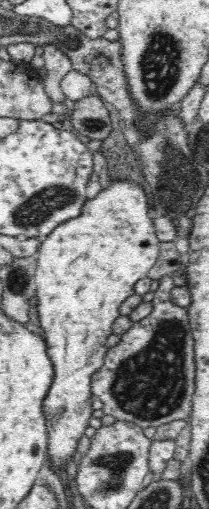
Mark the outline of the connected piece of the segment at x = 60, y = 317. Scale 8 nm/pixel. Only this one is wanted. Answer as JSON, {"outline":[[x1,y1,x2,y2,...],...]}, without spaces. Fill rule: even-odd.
{"outline":[[132,180,110,181,107,188,83,204,78,218,63,222,47,234,36,253,36,308,48,356,54,367,54,378,43,400,48,433,46,464,50,468,58,467,61,472,74,460,78,439,92,418,91,378,103,365,108,350,106,338,113,333,120,305,135,293,134,285,146,277,148,270,158,260,161,240,157,237,153,218,148,216,148,212,148,196,140,184]]}

